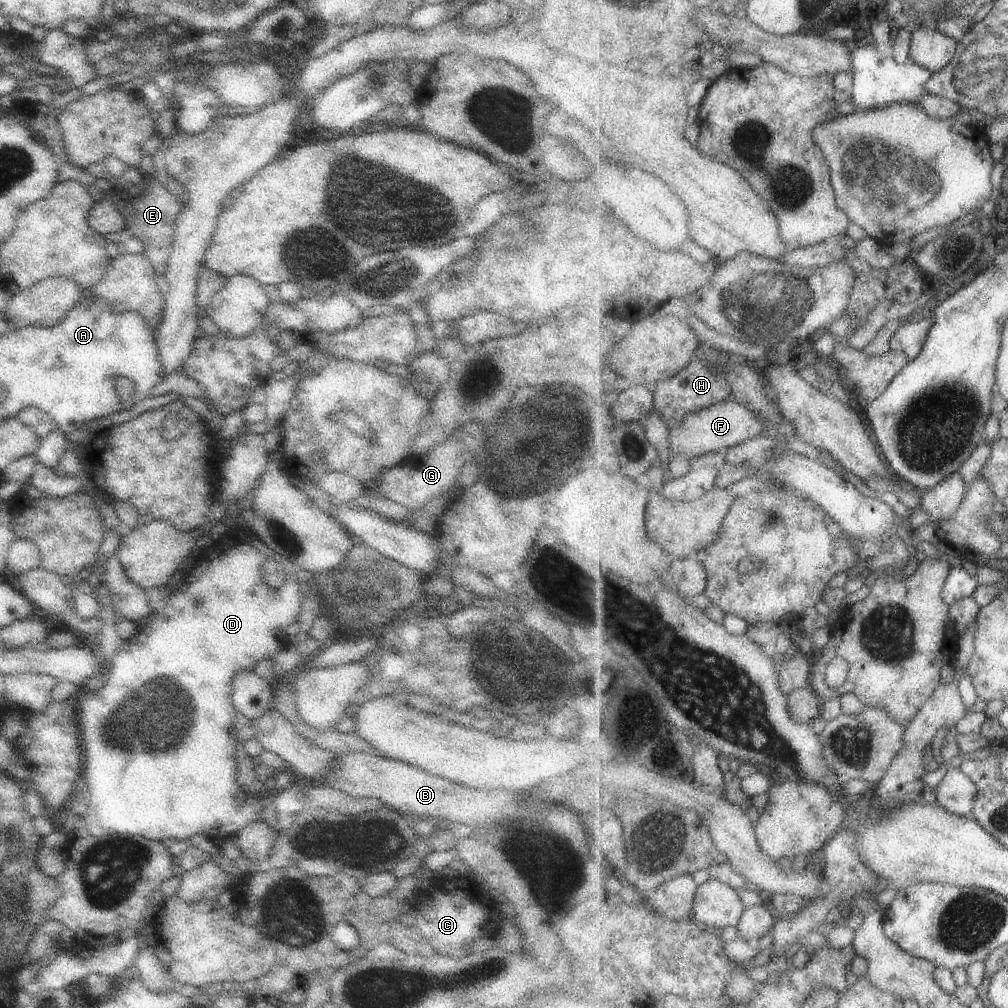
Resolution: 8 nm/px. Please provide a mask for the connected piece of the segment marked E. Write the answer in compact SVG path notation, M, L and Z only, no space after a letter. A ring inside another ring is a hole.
M143 173L143 180L138 186L120 186L111 182L112 188L103 193L104 198L110 199L125 218L126 234L132 234L145 244L144 254L152 263L156 275L167 274L167 268L173 251L176 236L176 221L184 208L184 204L174 194L170 193L156 178L155 173Z

